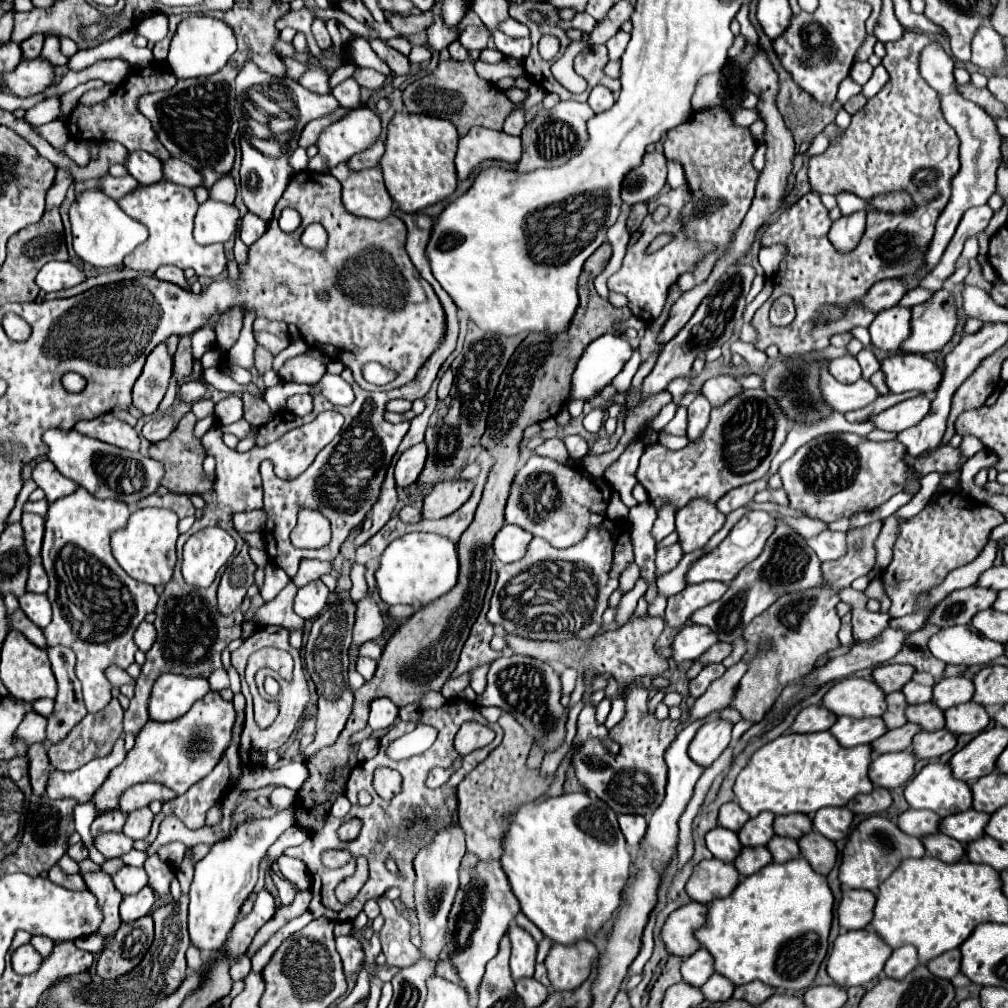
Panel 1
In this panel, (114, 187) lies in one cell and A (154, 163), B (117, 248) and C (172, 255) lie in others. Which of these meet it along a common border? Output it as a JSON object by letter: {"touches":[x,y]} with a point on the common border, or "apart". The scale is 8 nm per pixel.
{"A":{"touches":[134,178]},"B":{"touches":[106,194]},"C":{"touches":[129,194]}}

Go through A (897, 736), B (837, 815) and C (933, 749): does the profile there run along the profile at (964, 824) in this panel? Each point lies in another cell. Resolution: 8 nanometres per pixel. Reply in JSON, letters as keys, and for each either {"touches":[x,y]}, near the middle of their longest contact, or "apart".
{"A":"apart","B":"apart","C":"apart"}

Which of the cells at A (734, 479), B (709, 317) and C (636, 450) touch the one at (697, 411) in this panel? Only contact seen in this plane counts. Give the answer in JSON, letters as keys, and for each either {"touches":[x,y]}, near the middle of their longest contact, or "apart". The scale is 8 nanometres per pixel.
{"A":{"touches":[705,426]},"B":"apart","C":"apart"}

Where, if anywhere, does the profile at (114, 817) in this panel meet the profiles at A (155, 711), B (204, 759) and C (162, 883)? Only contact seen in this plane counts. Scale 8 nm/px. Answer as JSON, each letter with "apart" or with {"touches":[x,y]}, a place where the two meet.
{"A":"apart","B":{"touches":[107,811]},"C":"apart"}

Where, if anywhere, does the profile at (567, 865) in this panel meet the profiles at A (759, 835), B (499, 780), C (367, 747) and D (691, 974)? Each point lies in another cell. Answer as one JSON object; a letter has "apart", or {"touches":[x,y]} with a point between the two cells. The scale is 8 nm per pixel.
{"A":"apart","B":{"touches":[509,826]},"C":"apart","D":"apart"}

